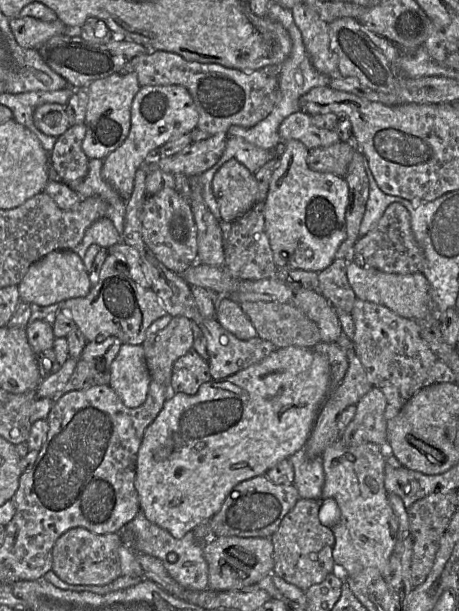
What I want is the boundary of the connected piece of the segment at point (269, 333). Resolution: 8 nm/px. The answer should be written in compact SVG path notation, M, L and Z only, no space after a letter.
M242 302L239 304L242 311L254 325L257 337L270 341L276 349L286 347L313 348L321 342L317 324L310 320L296 307L279 302Z

